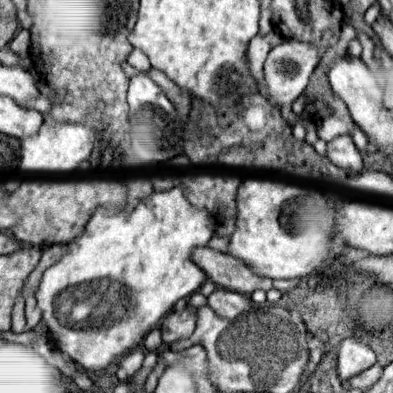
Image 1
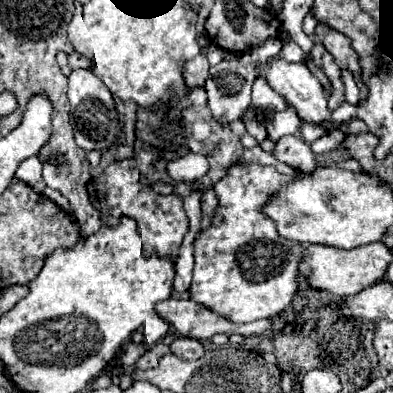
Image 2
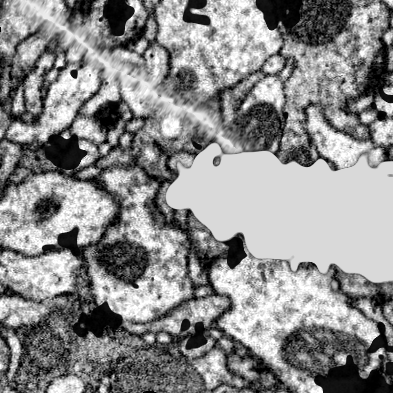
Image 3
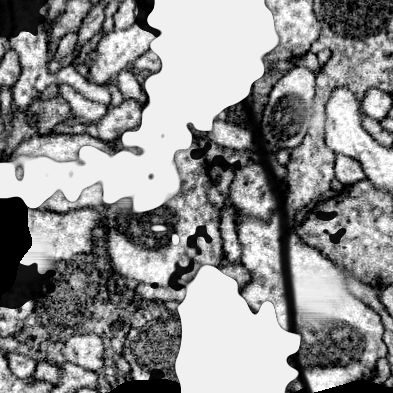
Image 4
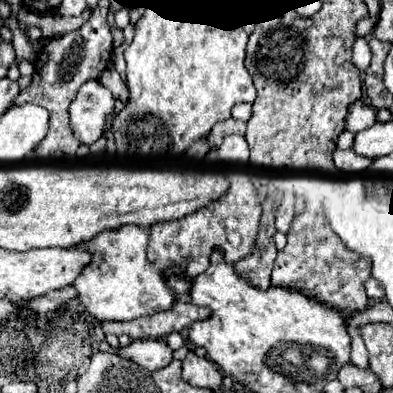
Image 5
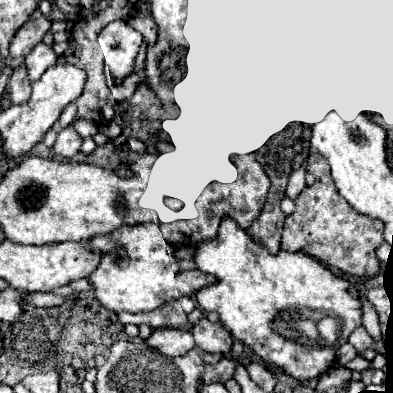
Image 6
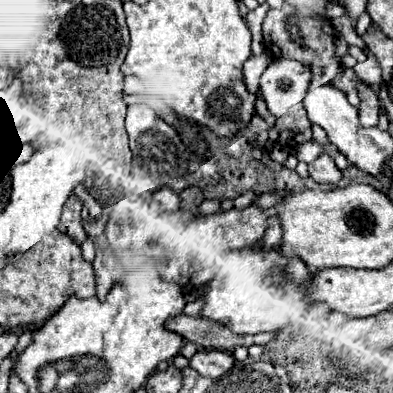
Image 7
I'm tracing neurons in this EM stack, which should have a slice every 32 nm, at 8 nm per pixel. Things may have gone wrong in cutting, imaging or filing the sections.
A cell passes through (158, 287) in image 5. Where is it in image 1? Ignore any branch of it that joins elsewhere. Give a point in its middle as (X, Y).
(283, 228)

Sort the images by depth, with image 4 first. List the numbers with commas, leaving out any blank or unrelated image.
4, 2, 3, 1, 7, 6, 5

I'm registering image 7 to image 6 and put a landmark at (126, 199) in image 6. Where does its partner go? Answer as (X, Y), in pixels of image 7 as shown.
(266, 226)

